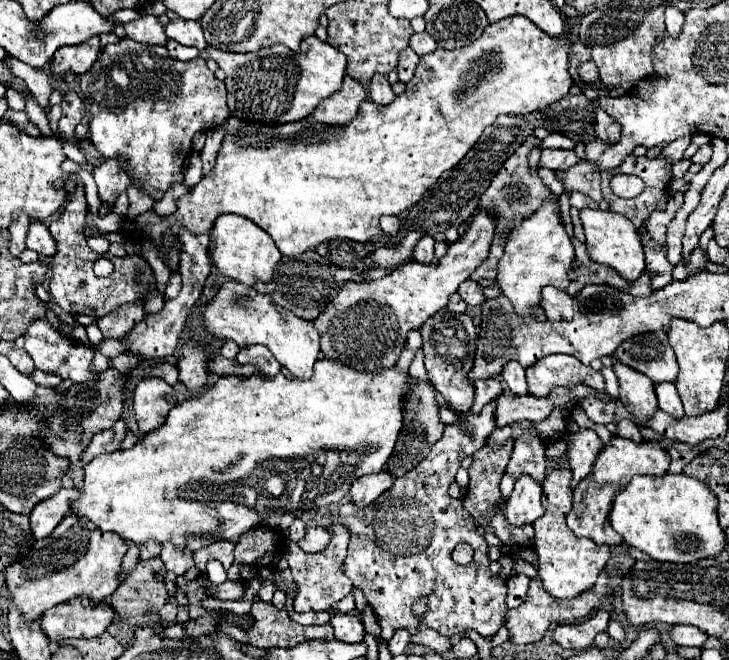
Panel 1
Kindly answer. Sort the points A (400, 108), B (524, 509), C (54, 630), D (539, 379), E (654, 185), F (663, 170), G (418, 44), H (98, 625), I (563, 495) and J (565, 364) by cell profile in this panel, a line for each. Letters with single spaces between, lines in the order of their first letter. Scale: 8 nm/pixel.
A
B
C H
D J
E F
G
I

